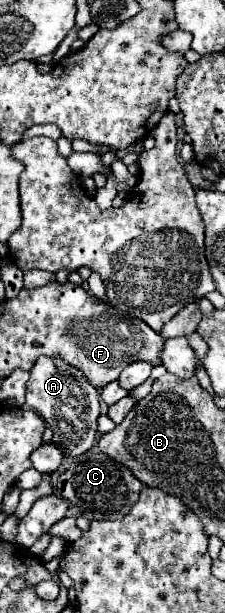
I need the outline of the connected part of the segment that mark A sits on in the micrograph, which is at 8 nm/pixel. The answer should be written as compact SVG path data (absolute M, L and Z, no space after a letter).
M38 358L26 384L26 406L54 430L52 440L66 456L78 456L92 448L98 432L96 418L100 416L100 396L90 380L72 364L66 364L62 358Z

